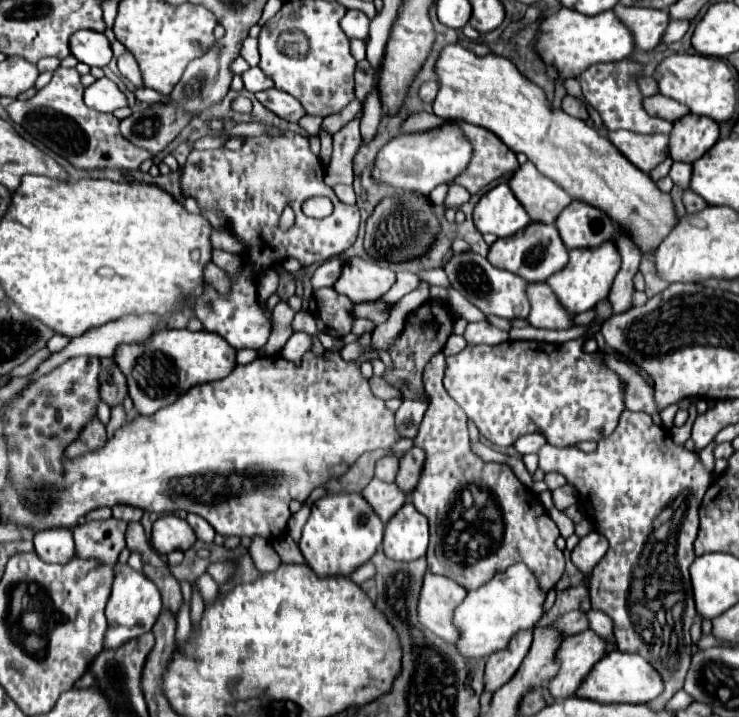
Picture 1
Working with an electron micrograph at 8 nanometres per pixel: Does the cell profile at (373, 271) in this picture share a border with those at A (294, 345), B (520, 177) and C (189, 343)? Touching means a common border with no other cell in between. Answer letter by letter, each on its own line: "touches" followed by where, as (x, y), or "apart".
A: apart
B: apart
C: apart

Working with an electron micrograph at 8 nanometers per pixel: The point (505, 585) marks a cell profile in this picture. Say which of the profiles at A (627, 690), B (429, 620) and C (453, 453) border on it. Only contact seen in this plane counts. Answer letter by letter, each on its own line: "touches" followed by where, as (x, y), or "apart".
A: apart
B: touches (452, 617)
C: touches (506, 569)

